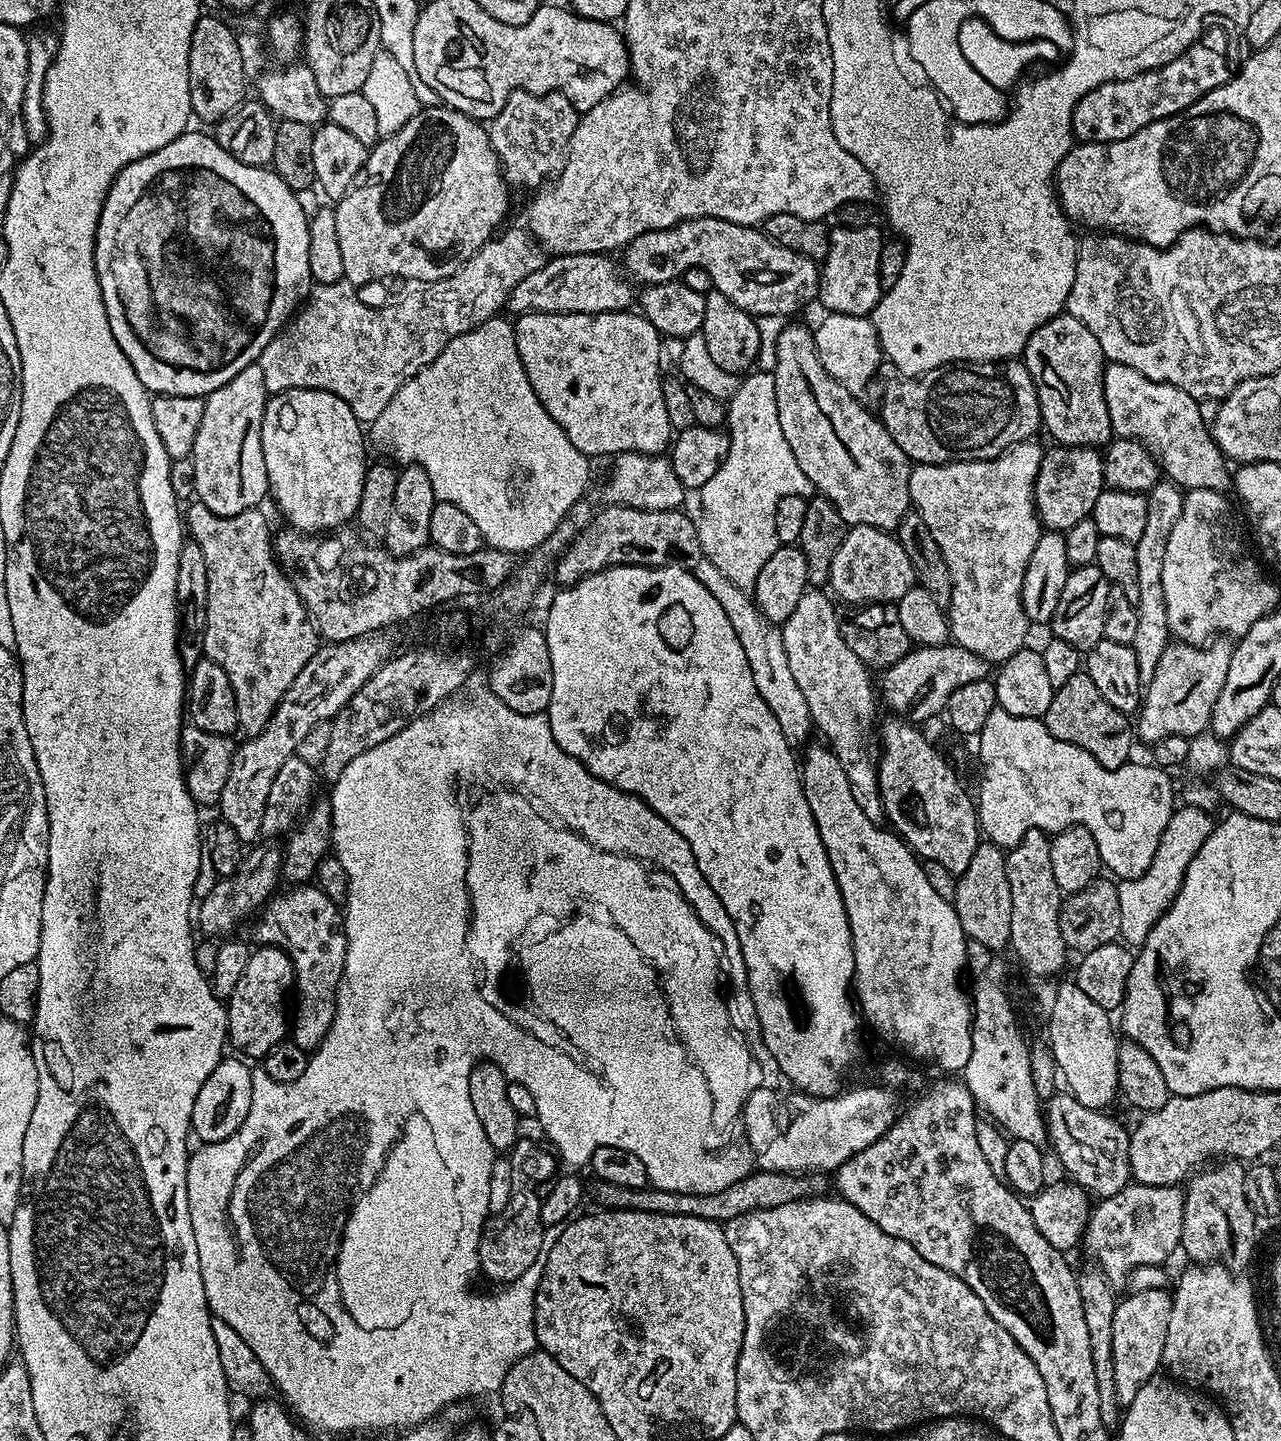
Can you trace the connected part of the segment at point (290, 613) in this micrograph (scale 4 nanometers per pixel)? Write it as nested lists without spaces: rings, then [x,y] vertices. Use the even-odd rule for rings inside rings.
[[[192,502],[186,508],[186,532],[191,539],[198,542],[198,546],[202,546],[202,554],[206,557],[206,578],[210,578],[210,594],[208,595],[207,604],[203,605],[204,612],[204,652],[203,655],[207,659],[218,662],[218,666],[222,666],[222,670],[226,670],[226,678],[230,678],[230,686],[234,686],[234,702],[238,702],[238,722],[240,723],[239,731],[245,737],[257,736],[266,730],[266,726],[270,722],[270,718],[274,714],[278,702],[284,697],[284,692],[290,690],[290,686],[294,682],[294,678],[298,678],[298,674],[302,670],[302,666],[306,666],[306,662],[310,662],[310,658],[314,658],[314,654],[322,647],[322,637],[316,631],[316,623],[308,614],[308,607],[300,601],[298,590],[294,590],[291,580],[284,573],[280,566],[280,561],[276,559],[274,551],[274,532],[268,529],[268,520],[260,513],[259,507],[246,510],[242,514],[234,514],[233,516],[219,516],[199,502]]]

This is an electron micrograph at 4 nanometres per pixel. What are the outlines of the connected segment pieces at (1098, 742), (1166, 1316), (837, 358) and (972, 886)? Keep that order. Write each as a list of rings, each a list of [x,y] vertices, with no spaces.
[[[1082,670],[1074,674],[1062,687],[1053,691],[1050,698],[1050,710],[1043,716],[1045,726],[1062,742],[1078,746],[1090,754],[1104,768],[1121,768],[1129,763],[1134,741],[1134,724],[1125,713],[1120,712],[1098,691],[1094,681]]]
[[[1162,1289],[1143,1290],[1127,1297],[1128,1301],[1117,1303],[1114,1310],[1113,1322],[1113,1360],[1114,1360],[1114,1387],[1121,1405],[1134,1402],[1134,1394],[1142,1390],[1147,1380],[1153,1379],[1161,1371],[1164,1359],[1162,1350],[1166,1346],[1166,1330],[1170,1326],[1170,1310],[1172,1309],[1171,1295]]]
[[[828,312],[825,317],[812,332],[818,358],[822,366],[826,366],[826,374],[830,374],[830,378],[842,382],[842,386],[846,386],[846,390],[850,390],[852,396],[863,397],[863,392],[871,386],[872,379],[878,376],[882,368],[880,339],[876,327],[868,316],[847,316]]]
[[[981,842],[970,858],[970,866],[956,881],[955,906],[958,922],[962,922],[965,937],[974,942],[982,942],[993,954],[999,948],[1007,949],[1012,943],[1010,938],[1010,910],[1012,895],[1010,881],[1006,879],[1006,852],[997,844]]]

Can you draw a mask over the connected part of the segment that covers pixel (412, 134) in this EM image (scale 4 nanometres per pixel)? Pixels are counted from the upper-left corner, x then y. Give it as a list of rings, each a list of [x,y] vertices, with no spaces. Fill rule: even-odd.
[[[447,106],[421,107],[420,111],[414,114],[414,118],[410,118],[410,122],[402,126],[402,130],[385,136],[371,145],[362,179],[335,205],[338,246],[342,249],[344,279],[354,286],[361,286],[360,284],[368,284],[371,280],[378,279],[379,276],[401,276],[404,280],[424,280],[420,282],[445,280],[446,277],[453,276],[481,246],[493,239],[494,233],[501,227],[499,224],[503,222],[504,215],[508,212],[508,192],[510,193],[510,185],[504,178],[504,171],[500,168],[498,154],[494,154],[494,146],[488,137],[488,129],[481,121],[474,120],[466,113]]]

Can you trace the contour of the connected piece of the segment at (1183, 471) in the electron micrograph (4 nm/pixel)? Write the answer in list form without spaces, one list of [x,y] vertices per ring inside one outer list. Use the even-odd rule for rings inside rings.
[[[1109,363],[1104,370],[1104,393],[1106,394],[1106,410],[1110,410],[1110,422],[1112,423],[1113,433],[1117,437],[1127,438],[1129,440],[1137,440],[1142,442],[1155,455],[1156,459],[1160,461],[1160,467],[1163,475],[1167,477],[1171,483],[1179,486],[1184,490],[1191,490],[1194,488],[1205,488],[1206,490],[1214,490],[1215,492],[1227,493],[1230,488],[1230,467],[1229,461],[1226,459],[1219,446],[1216,444],[1216,438],[1210,431],[1209,421],[1204,421],[1204,416],[1200,413],[1202,408],[1201,401],[1194,399],[1190,394],[1186,394],[1186,390],[1178,390],[1178,386],[1167,384],[1166,382],[1154,382],[1150,378],[1146,378],[1146,374],[1138,374],[1138,370],[1134,370],[1130,366],[1122,366],[1121,364]]]

